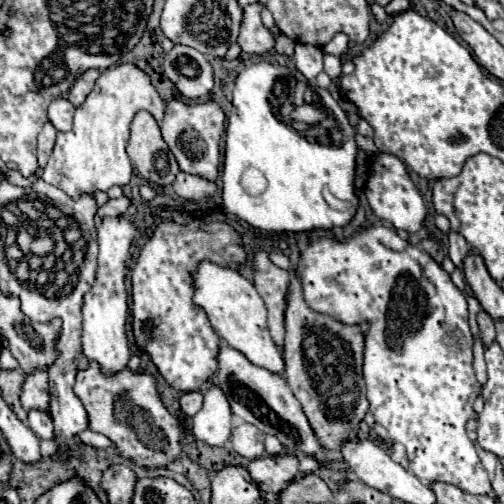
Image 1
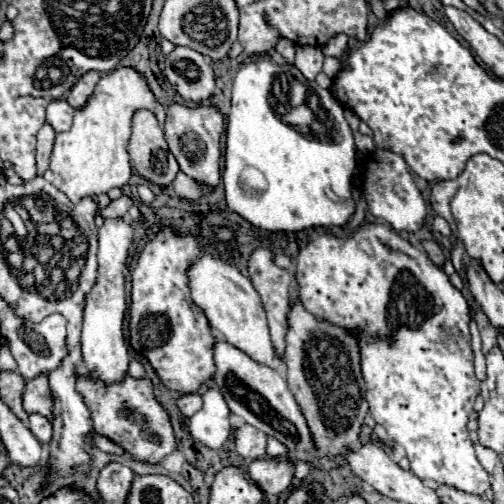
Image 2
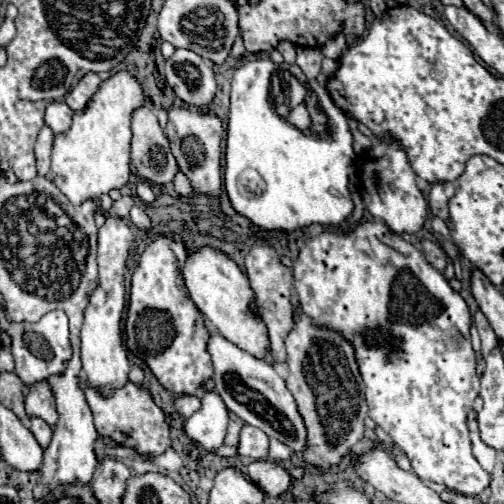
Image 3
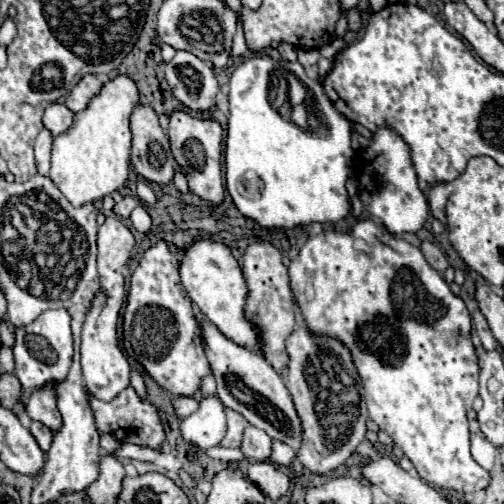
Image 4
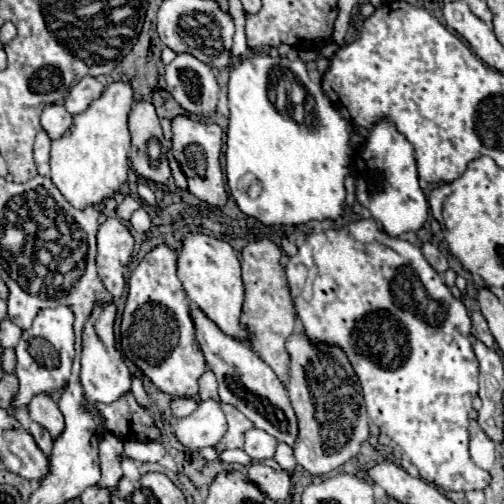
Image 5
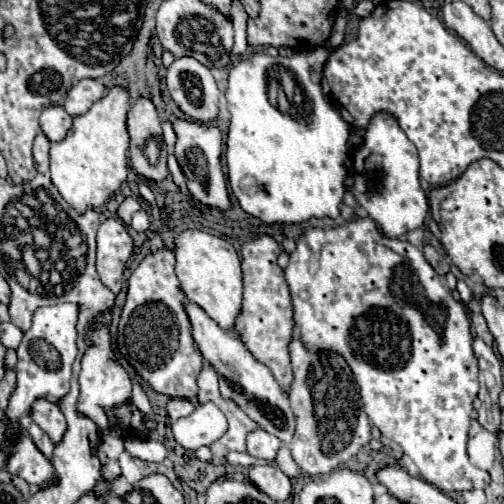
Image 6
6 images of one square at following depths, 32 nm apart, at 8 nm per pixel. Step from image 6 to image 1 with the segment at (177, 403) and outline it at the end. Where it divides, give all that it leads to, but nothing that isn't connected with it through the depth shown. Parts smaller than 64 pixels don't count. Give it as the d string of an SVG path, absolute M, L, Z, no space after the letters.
M186 392L180 396L180 410L186 416L194 416L202 408L202 394L200 392Z

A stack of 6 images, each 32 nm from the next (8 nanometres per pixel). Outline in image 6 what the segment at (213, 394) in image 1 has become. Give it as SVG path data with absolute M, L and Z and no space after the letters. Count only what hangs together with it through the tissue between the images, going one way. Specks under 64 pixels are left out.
M198 404L194 412L172 424L176 444L186 450L196 450L216 442L226 432L226 416L216 404Z

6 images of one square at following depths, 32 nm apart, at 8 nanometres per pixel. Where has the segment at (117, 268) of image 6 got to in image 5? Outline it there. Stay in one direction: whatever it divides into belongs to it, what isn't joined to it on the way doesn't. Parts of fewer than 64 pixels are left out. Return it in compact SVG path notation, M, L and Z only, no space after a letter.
M106 218L98 230L98 276L108 292L118 300L124 292L124 268L132 256L134 238L118 218Z

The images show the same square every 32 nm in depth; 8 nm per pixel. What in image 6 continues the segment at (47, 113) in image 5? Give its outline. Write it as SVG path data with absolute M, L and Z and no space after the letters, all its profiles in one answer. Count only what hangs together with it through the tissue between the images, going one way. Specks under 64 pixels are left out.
M50 106L40 116L40 128L50 142L60 142L72 128L72 116L62 106Z

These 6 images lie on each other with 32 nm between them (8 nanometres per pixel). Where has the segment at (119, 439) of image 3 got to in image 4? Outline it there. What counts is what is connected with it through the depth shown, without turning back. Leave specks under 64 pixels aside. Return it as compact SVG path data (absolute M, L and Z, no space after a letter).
M132 386L120 392L120 396L116 396L116 400L112 402L92 400L90 406L94 410L94 418L96 418L96 426L100 434L112 434L118 442L132 442L132 444L154 446L154 448L160 448L166 440L158 412L146 398L138 398Z

